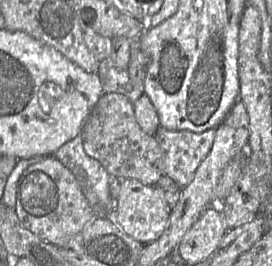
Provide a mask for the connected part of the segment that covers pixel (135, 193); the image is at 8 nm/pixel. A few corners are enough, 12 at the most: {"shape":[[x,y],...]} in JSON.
{"shape":[[118,178],[113,220],[142,244],[166,229],[162,191]]}

